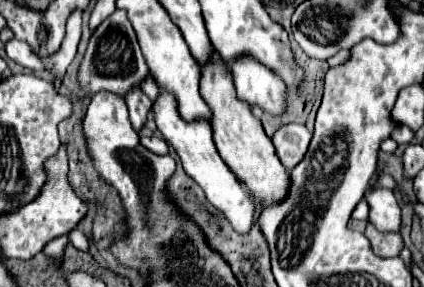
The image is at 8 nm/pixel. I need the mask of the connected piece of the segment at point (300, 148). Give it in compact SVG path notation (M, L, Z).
M291 123L291 125L281 127L273 137L275 151L277 151L277 157L281 159L281 163L295 167L305 157L311 137L313 137L313 133L309 133L309 129L305 125Z

